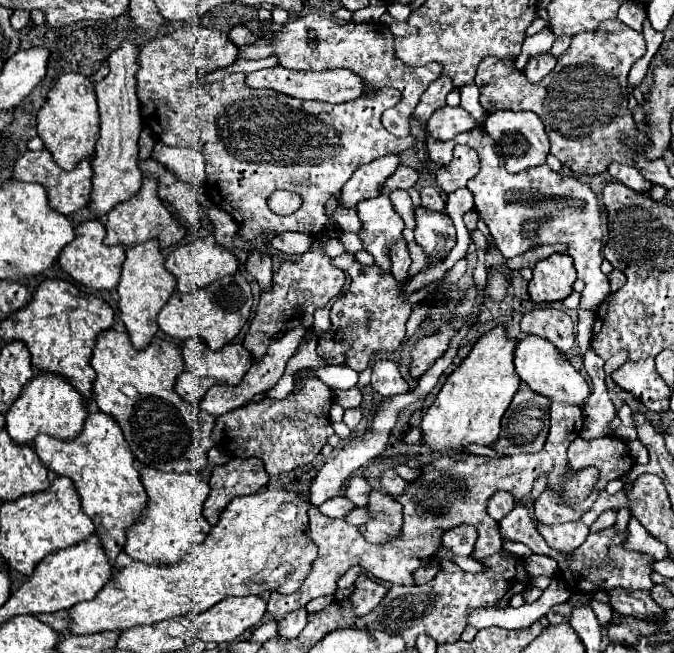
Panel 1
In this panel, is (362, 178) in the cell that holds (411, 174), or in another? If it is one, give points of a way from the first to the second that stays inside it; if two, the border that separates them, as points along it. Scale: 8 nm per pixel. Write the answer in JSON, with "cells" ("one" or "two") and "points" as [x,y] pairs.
{"cells":"two","points":[[381,193],[382,184],[399,168],[400,165]]}

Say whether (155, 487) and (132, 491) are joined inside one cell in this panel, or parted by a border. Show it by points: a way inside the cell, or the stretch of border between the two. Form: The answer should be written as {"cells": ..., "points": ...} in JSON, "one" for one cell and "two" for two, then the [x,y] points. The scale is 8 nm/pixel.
{"cells":"two","points":[[124,550],[129,529],[145,516],[148,503],[146,489],[140,478],[139,466]]}

